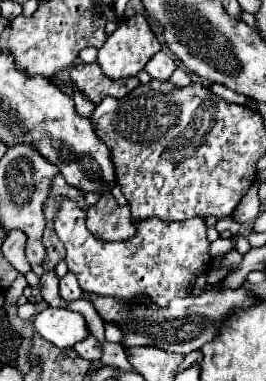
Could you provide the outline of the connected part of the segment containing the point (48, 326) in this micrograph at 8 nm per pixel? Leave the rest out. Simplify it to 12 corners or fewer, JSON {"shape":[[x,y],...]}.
{"shape":[[46,307],[34,331],[68,349],[88,337],[84,317]]}

